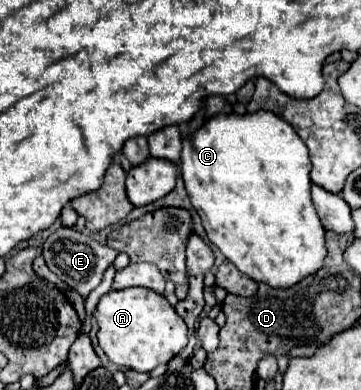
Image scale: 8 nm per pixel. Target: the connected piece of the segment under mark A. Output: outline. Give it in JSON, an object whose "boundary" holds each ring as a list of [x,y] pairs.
{"boundary":[[[126,288],[126,290],[110,290],[100,298],[94,312],[96,324],[98,324],[98,344],[108,356],[110,362],[132,368],[136,372],[152,372],[160,364],[168,364],[188,342],[188,328],[184,320],[176,314],[176,310],[168,304],[168,300],[162,294],[156,294],[148,288]]]}

